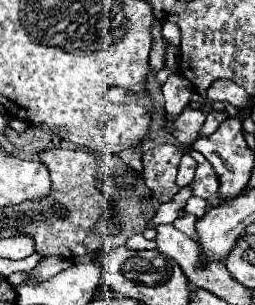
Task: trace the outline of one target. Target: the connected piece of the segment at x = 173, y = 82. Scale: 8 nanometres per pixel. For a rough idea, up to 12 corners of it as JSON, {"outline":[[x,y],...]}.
{"outline":[[173,73],[163,85],[169,123],[189,105],[193,85]]}

